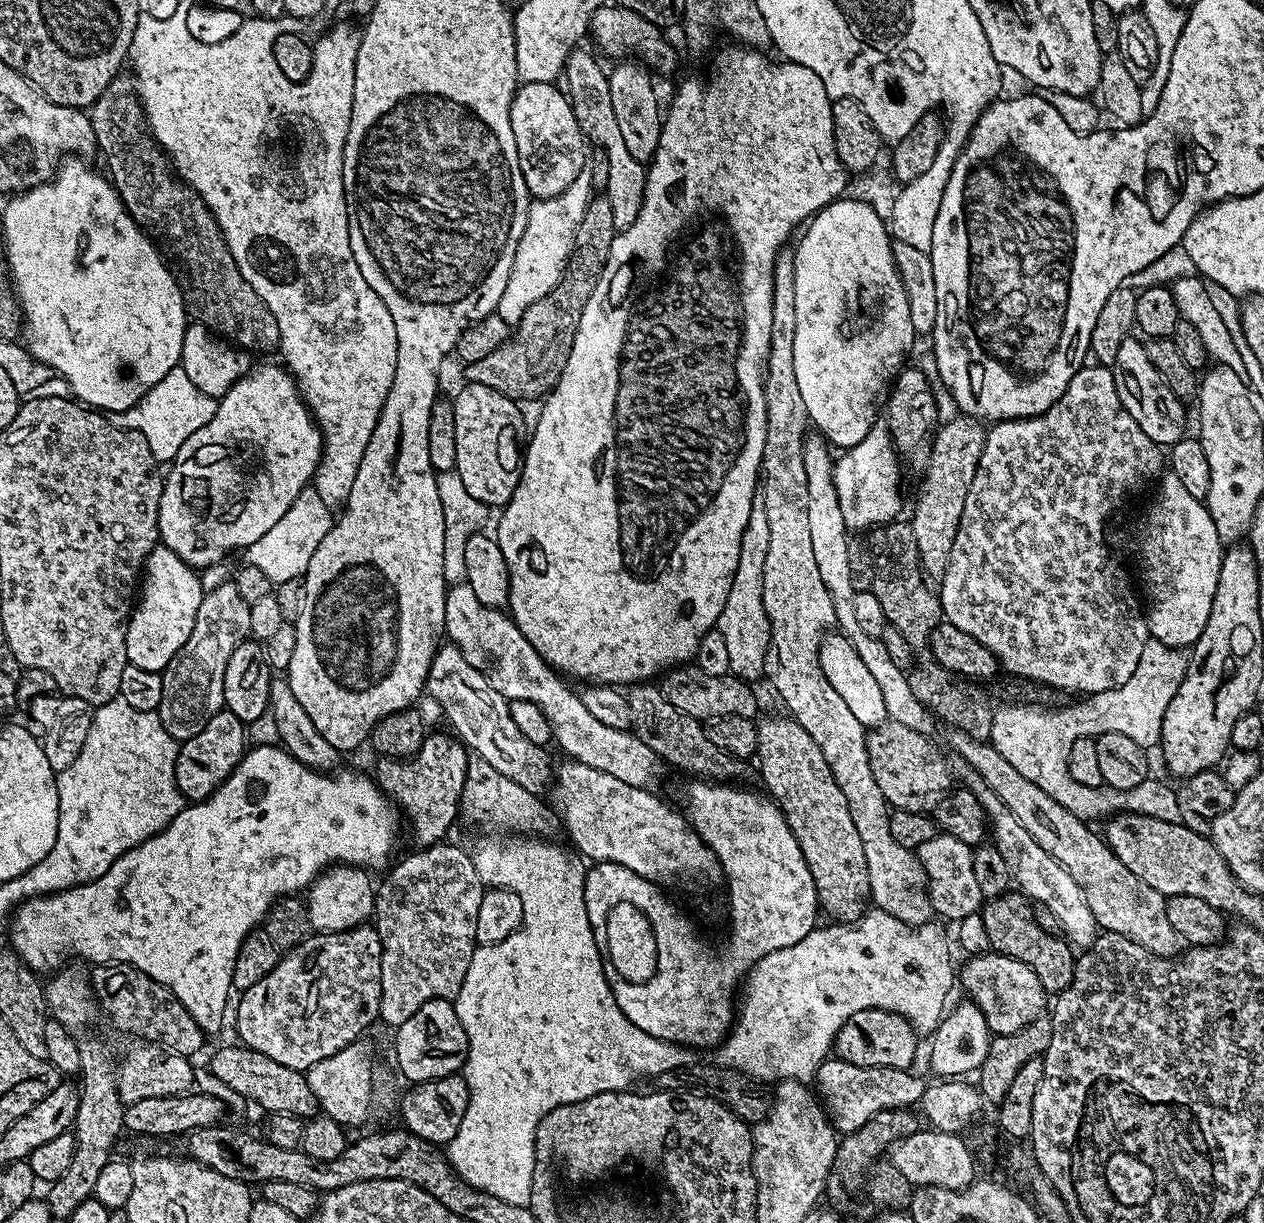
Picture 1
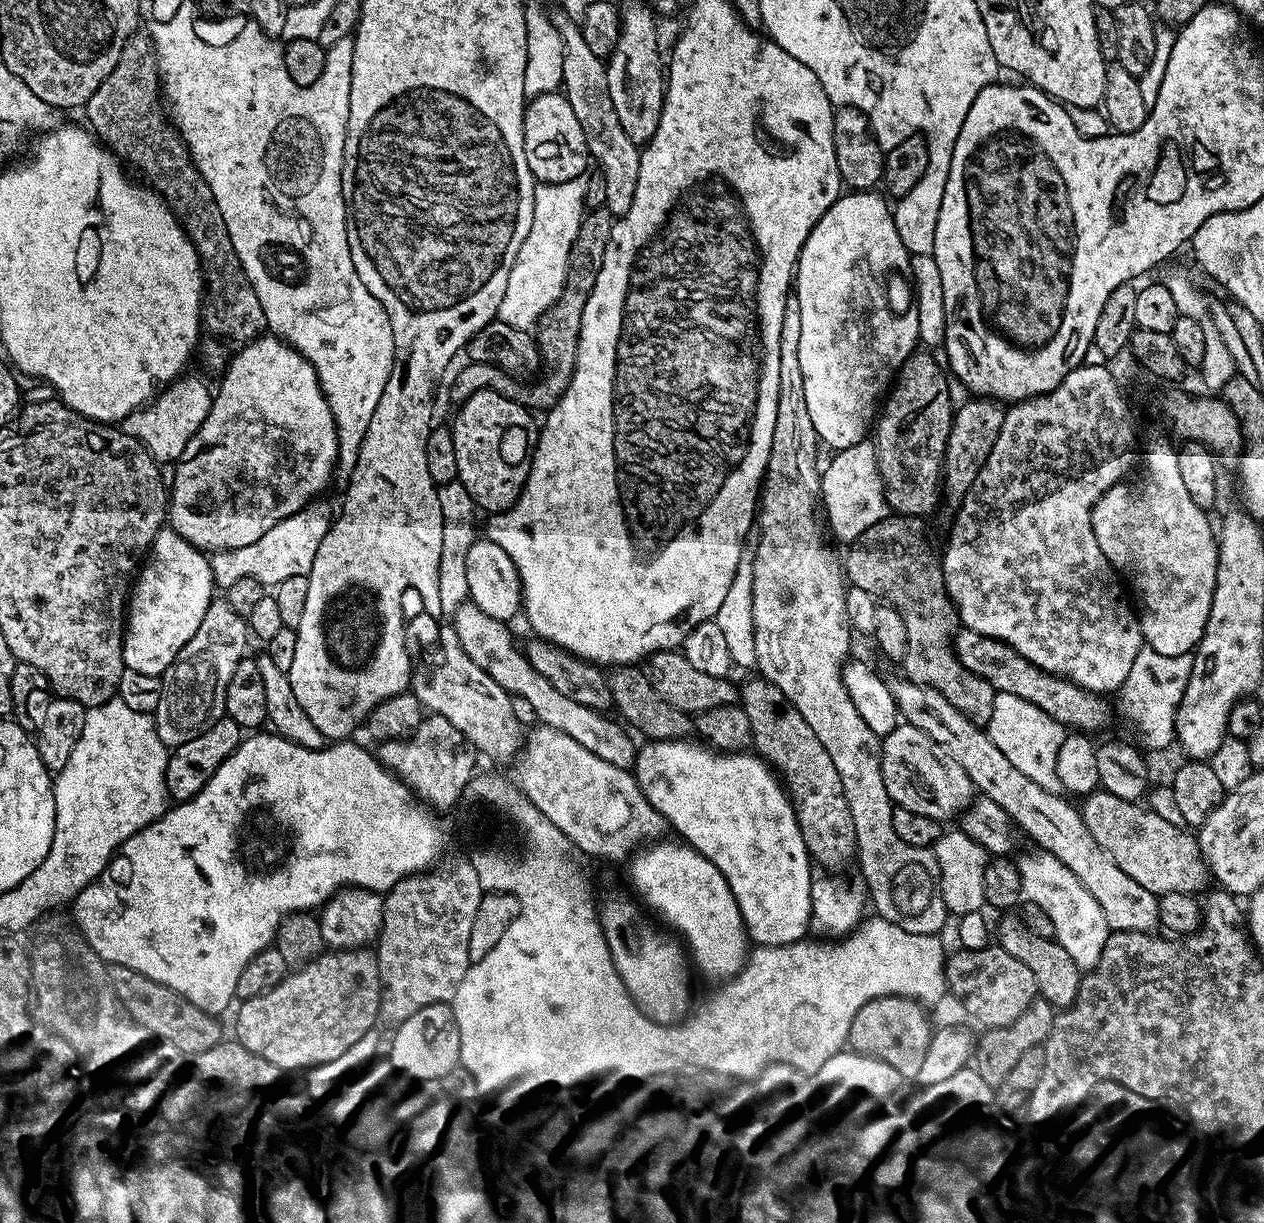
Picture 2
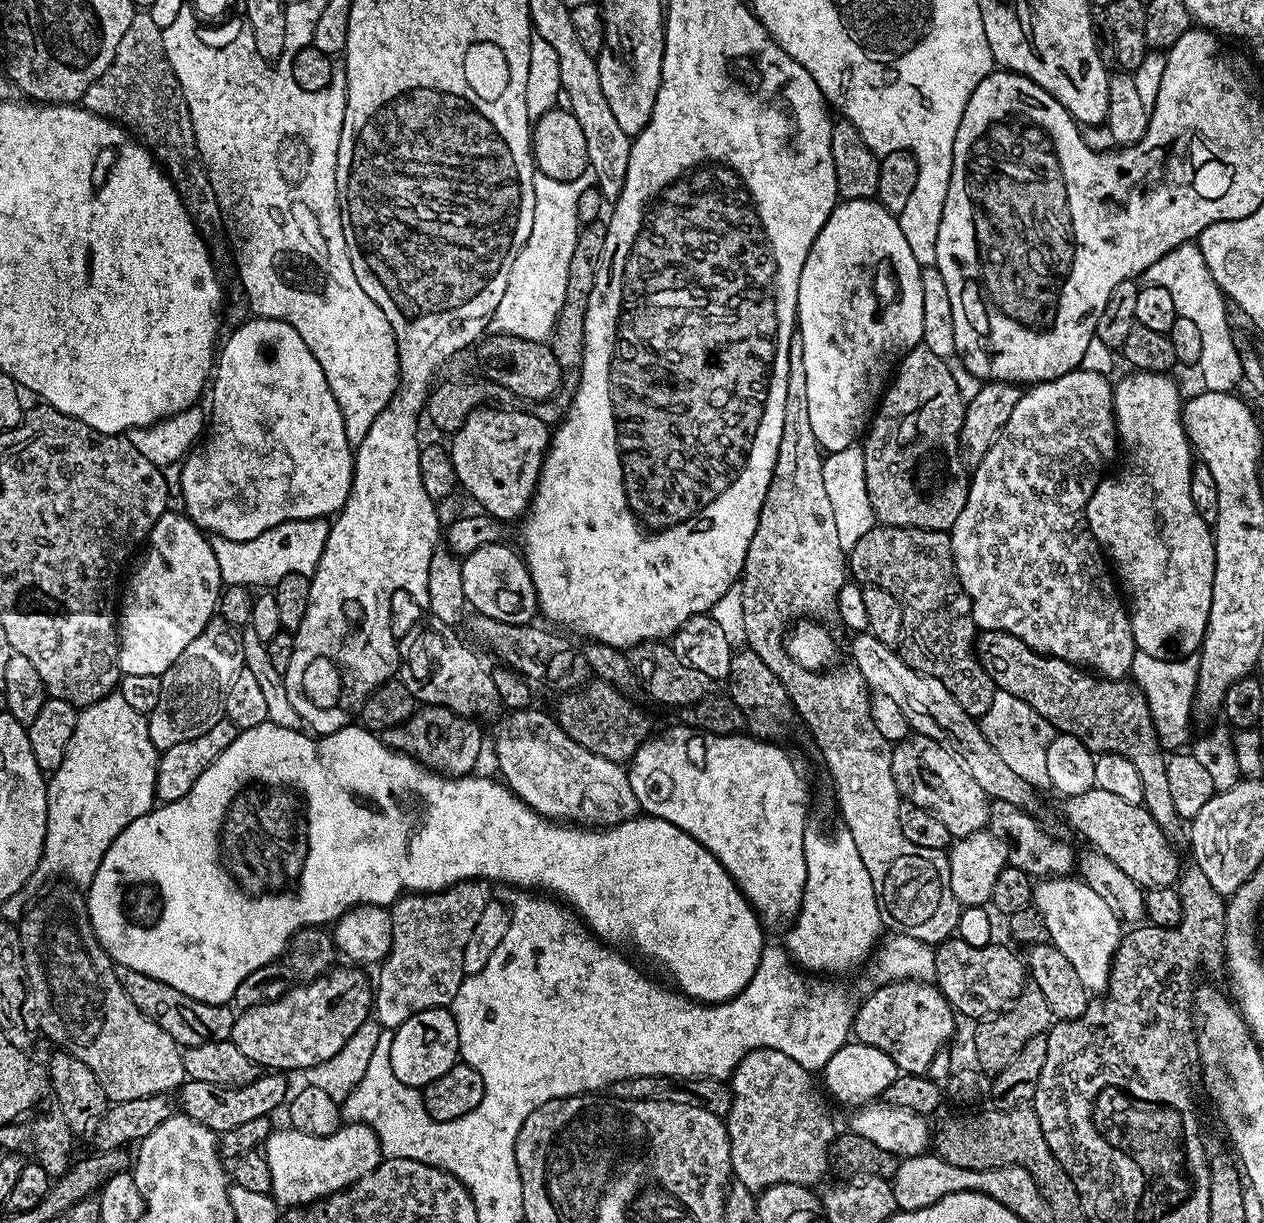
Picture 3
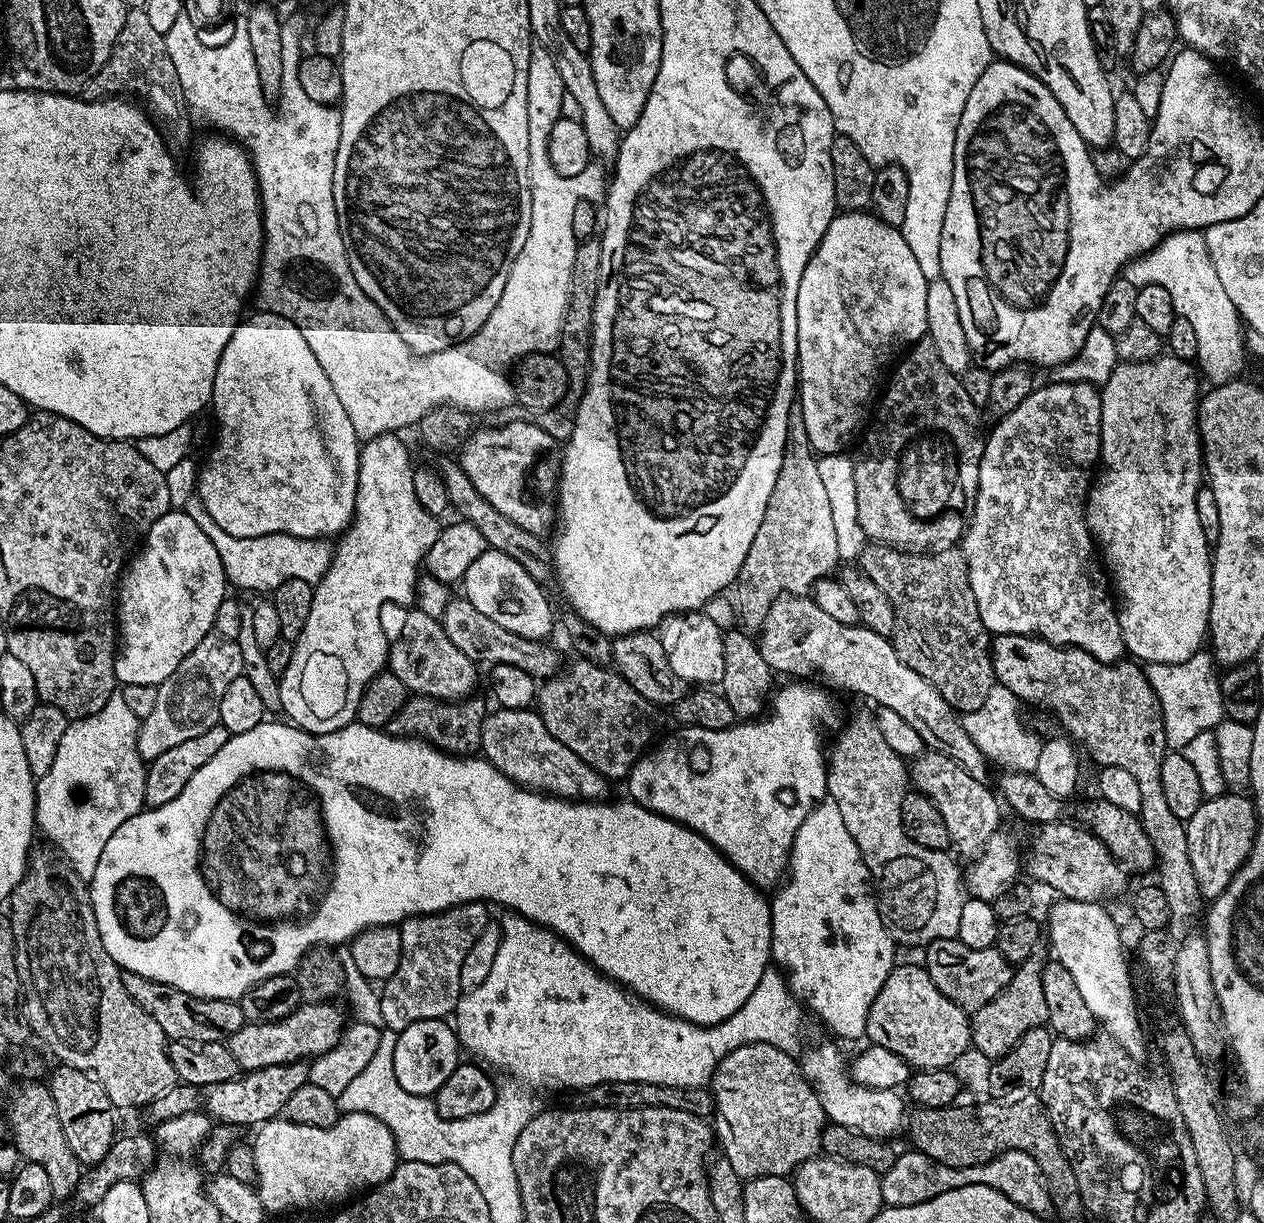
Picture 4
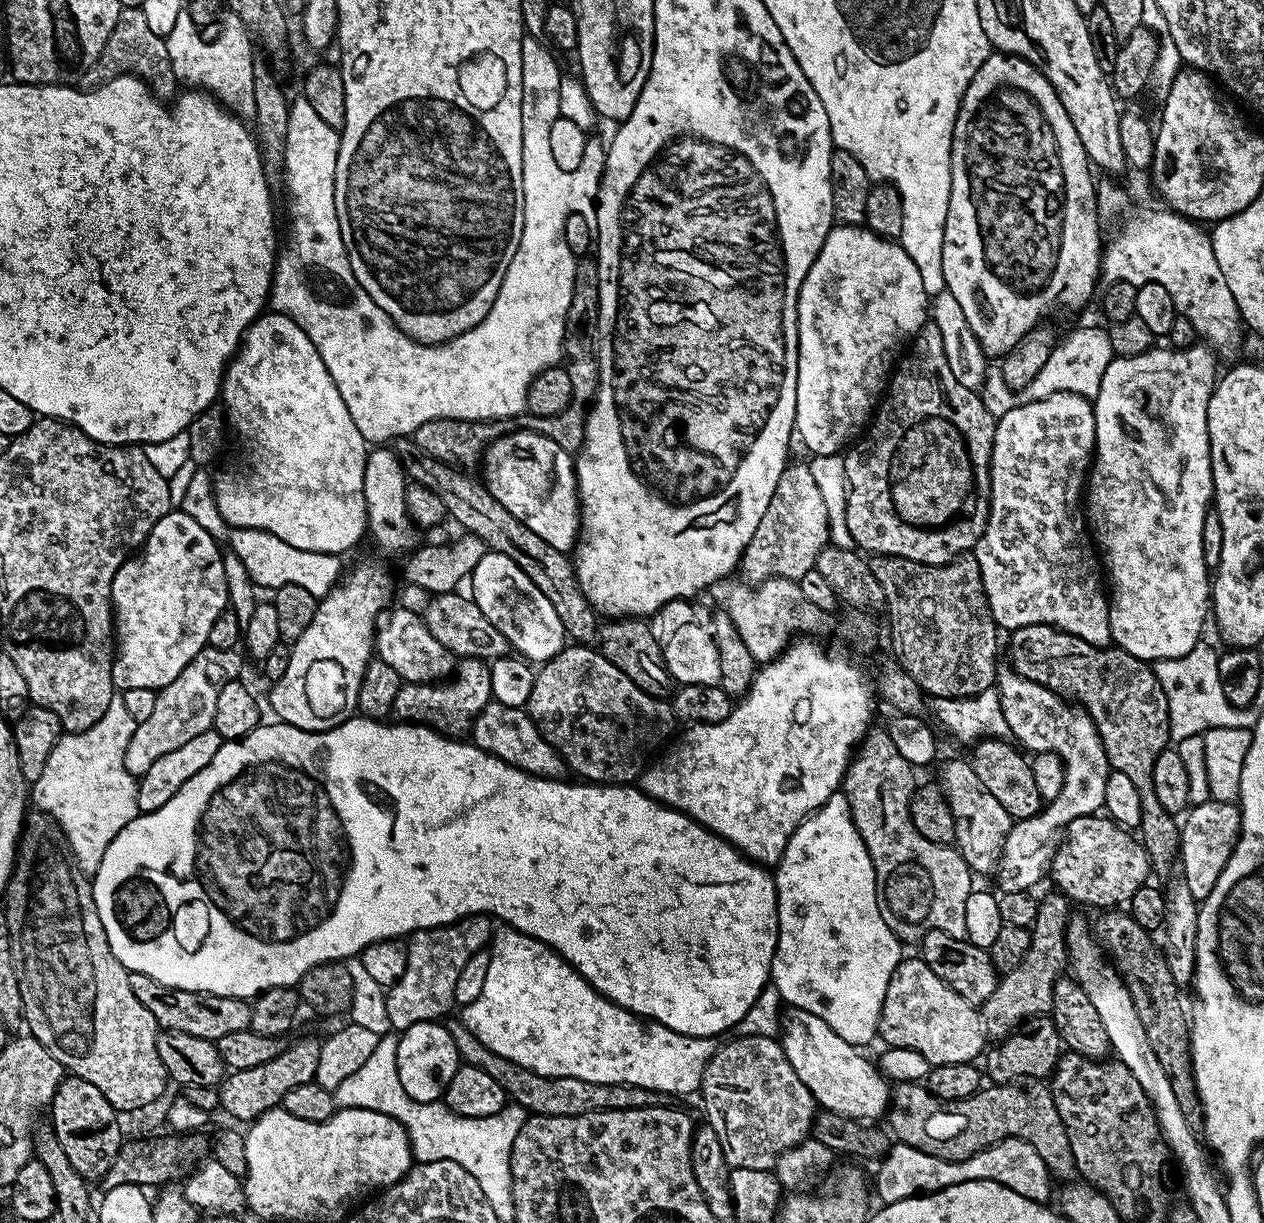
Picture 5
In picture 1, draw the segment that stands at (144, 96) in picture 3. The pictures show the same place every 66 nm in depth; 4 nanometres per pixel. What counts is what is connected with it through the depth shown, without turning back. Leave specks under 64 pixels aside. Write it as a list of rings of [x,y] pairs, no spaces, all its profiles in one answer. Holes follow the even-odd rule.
[[[128,74],[113,78],[92,104],[90,115],[99,155],[104,155],[103,167],[120,201],[141,228],[157,237],[164,236],[184,267],[189,317],[241,350],[252,354],[275,353],[280,347],[280,335],[270,306],[266,306],[266,302],[254,294],[254,286],[242,278],[242,270],[238,270],[238,262],[234,262],[234,254],[230,254],[230,246],[226,246],[224,235],[204,199],[185,180],[174,178],[169,157],[150,134],[135,79]]]

